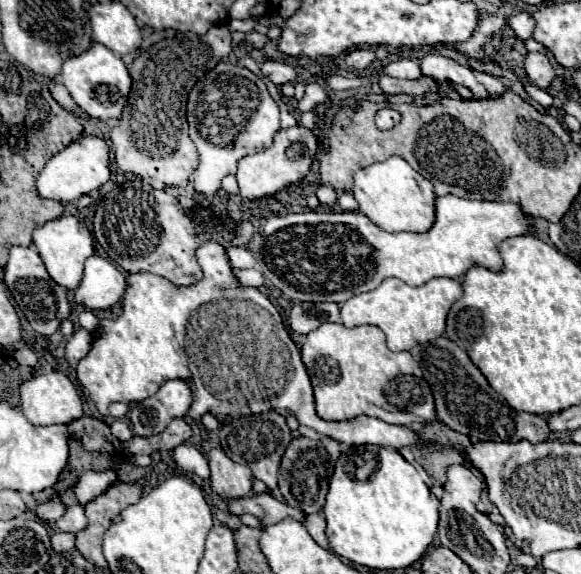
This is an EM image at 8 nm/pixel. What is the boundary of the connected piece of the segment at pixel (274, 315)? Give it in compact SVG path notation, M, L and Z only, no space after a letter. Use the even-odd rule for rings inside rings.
M209 240L197 248L197 256L199 266L203 268L203 280L197 284L175 288L157 274L129 274L121 316L115 320L99 320L93 346L77 366L77 380L101 414L107 414L111 402L141 402L153 396L167 380L181 378L189 382L187 378L191 378L189 388L193 384L193 404L189 406L187 416L195 420L205 412L247 416L279 408L283 416L293 414L299 424L315 428L321 436L329 436L349 446L421 446L413 430L391 426L377 418L357 416L345 422L325 422L319 418L309 374L303 366L299 348L285 330L281 312L257 288L239 284L221 244Z

